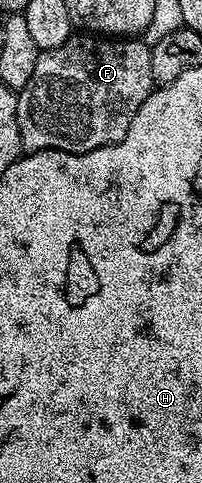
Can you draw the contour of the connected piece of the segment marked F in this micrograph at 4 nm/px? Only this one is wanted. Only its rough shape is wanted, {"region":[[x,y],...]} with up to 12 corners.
{"region":[[75,33],[18,92],[24,152],[121,141],[156,86],[139,37]]}

